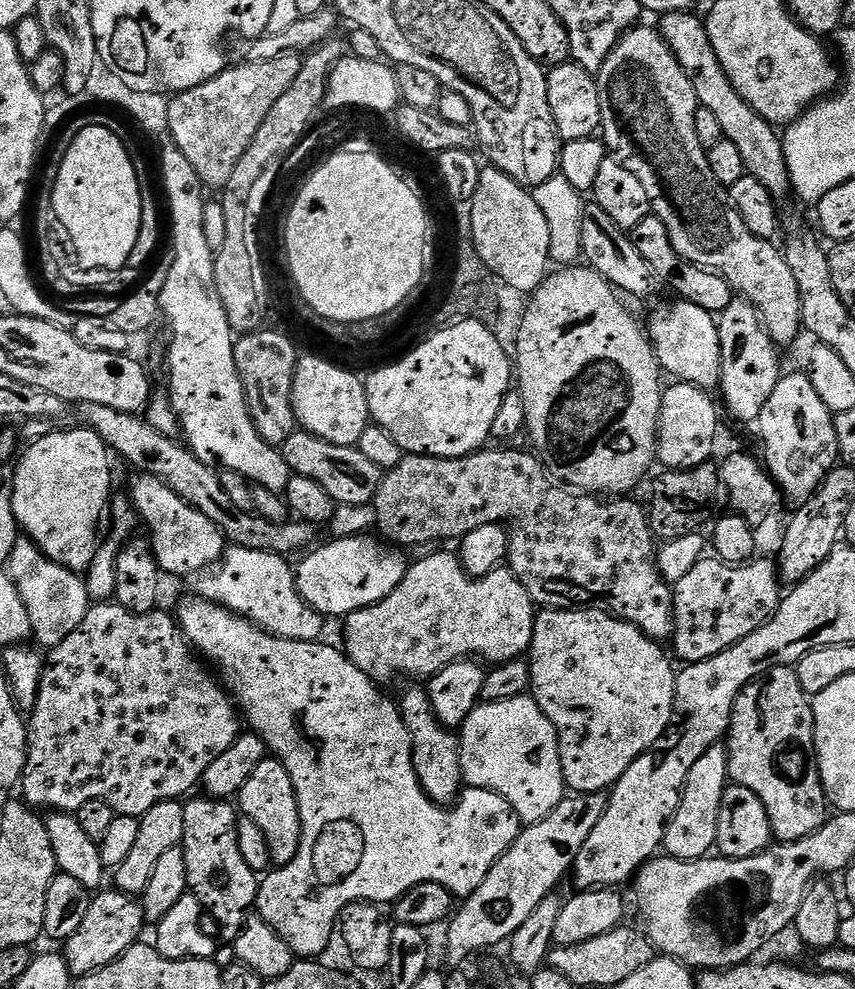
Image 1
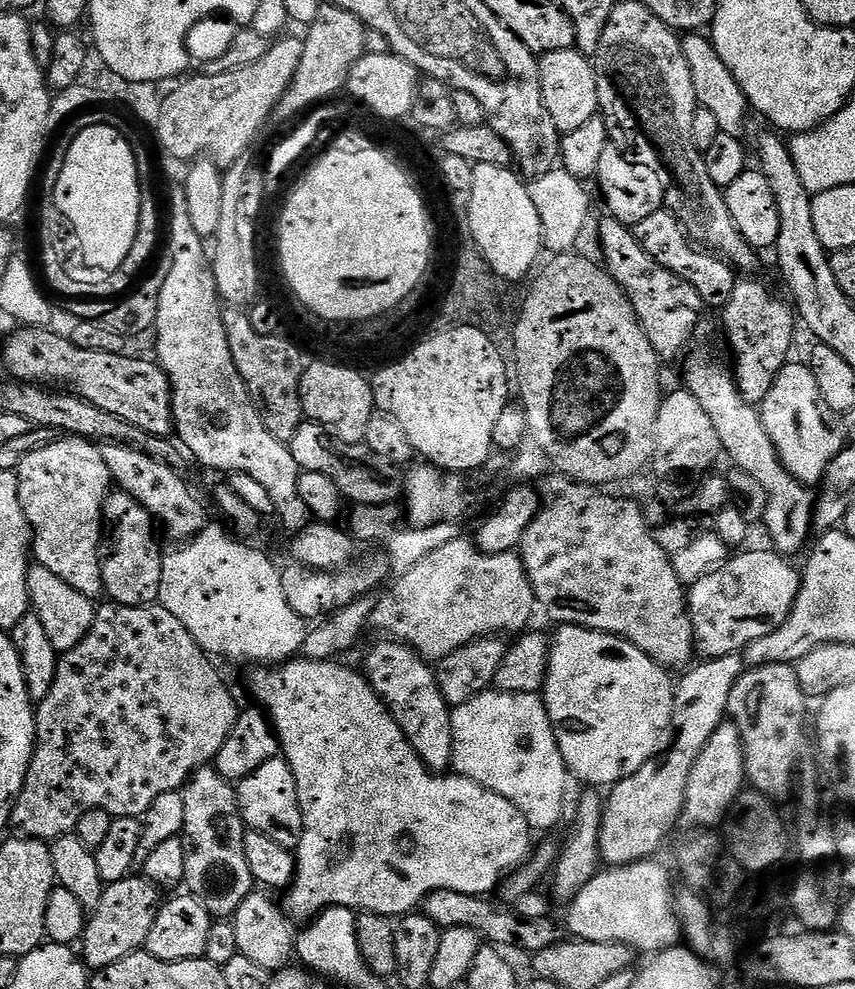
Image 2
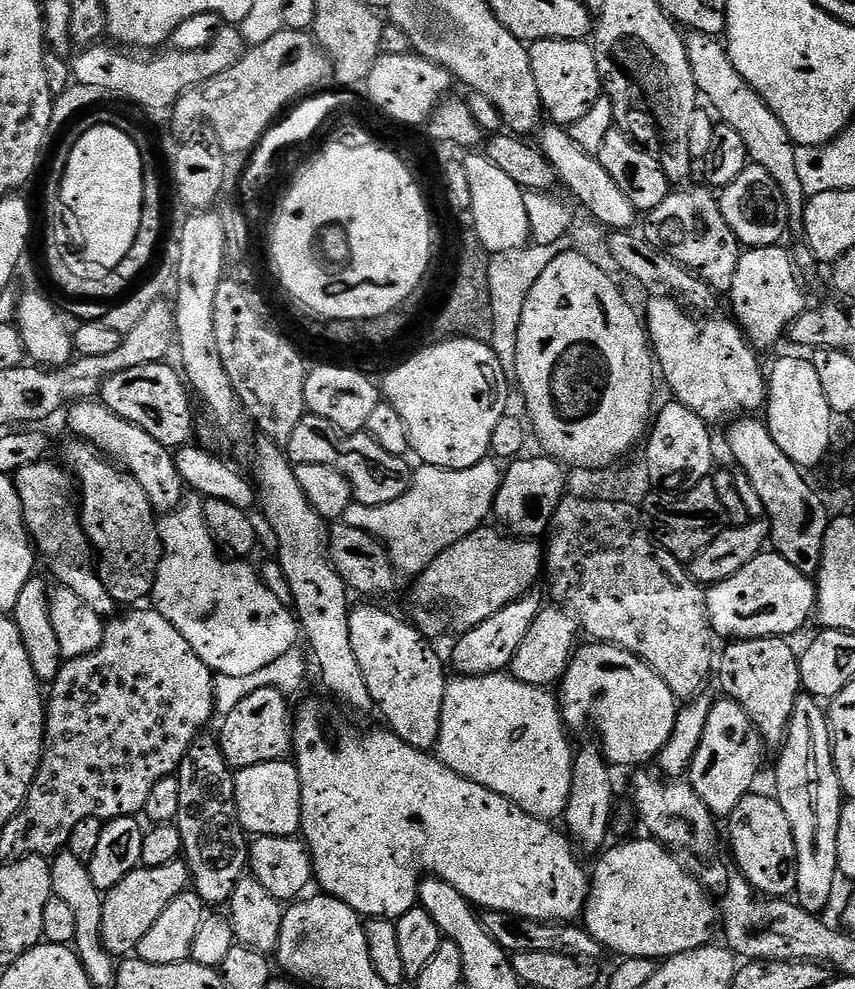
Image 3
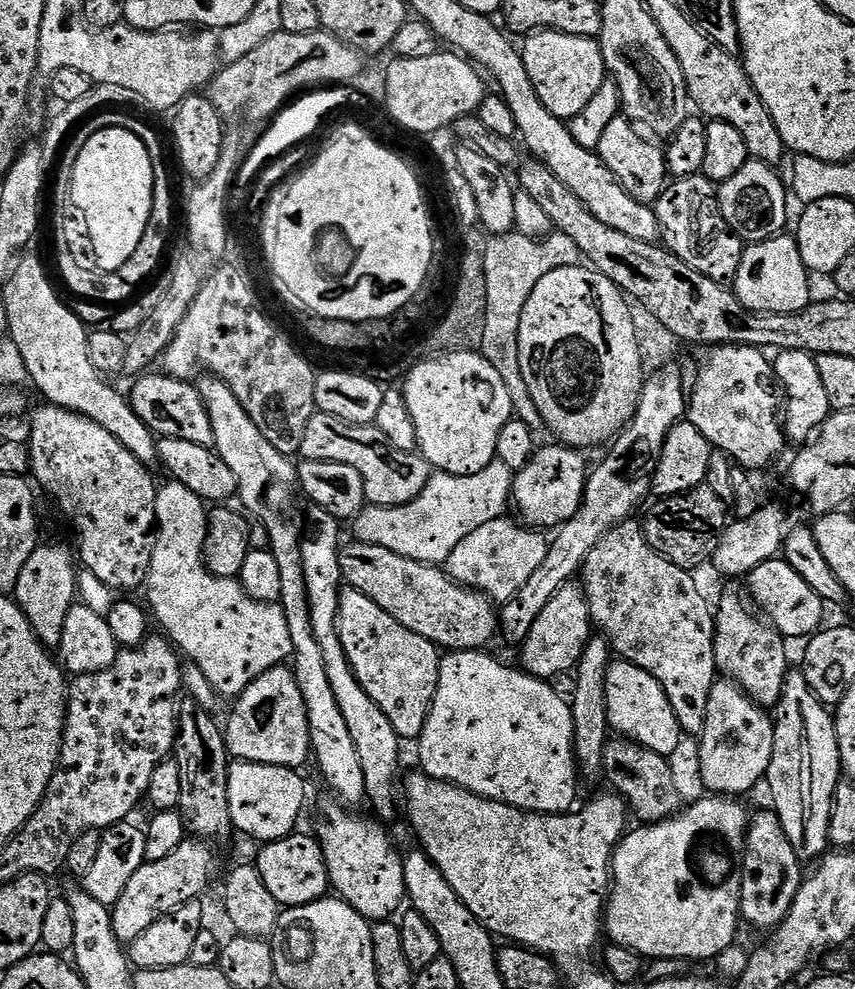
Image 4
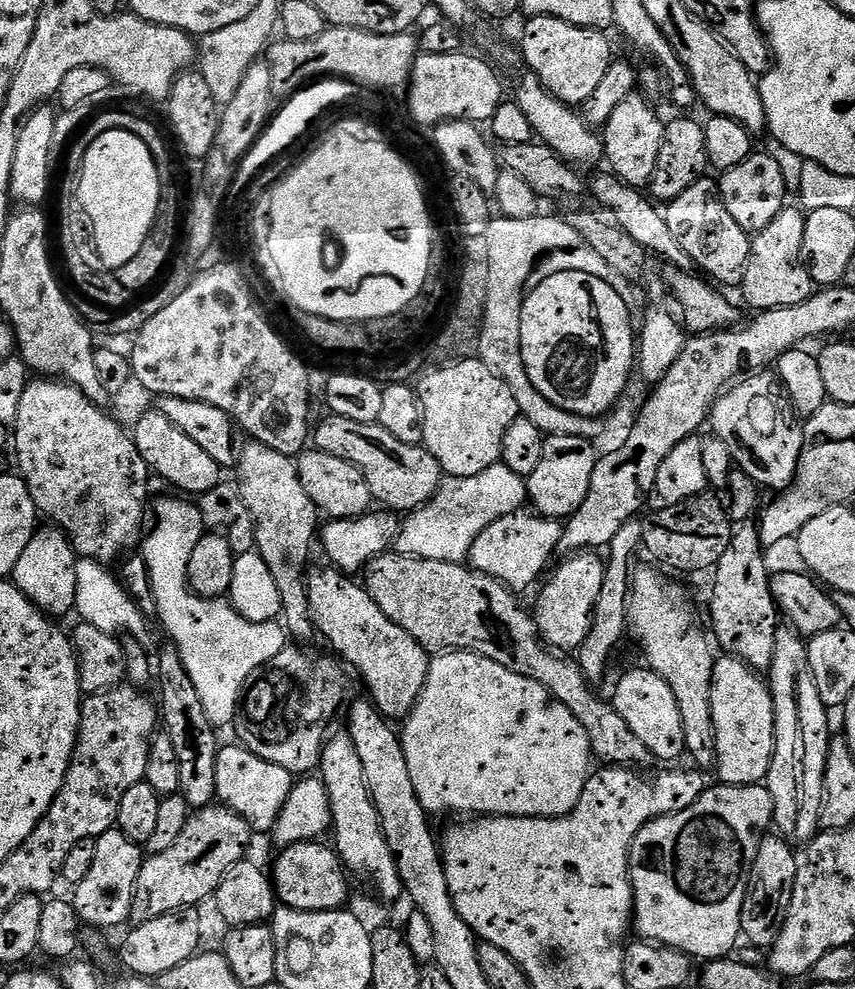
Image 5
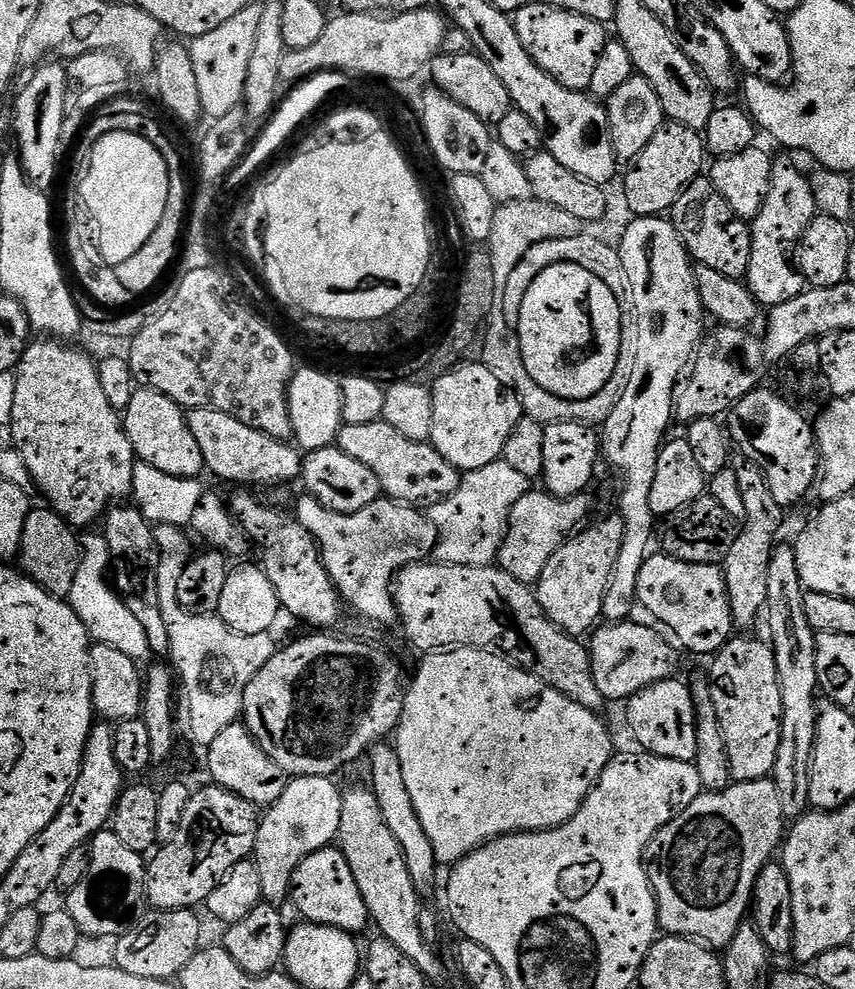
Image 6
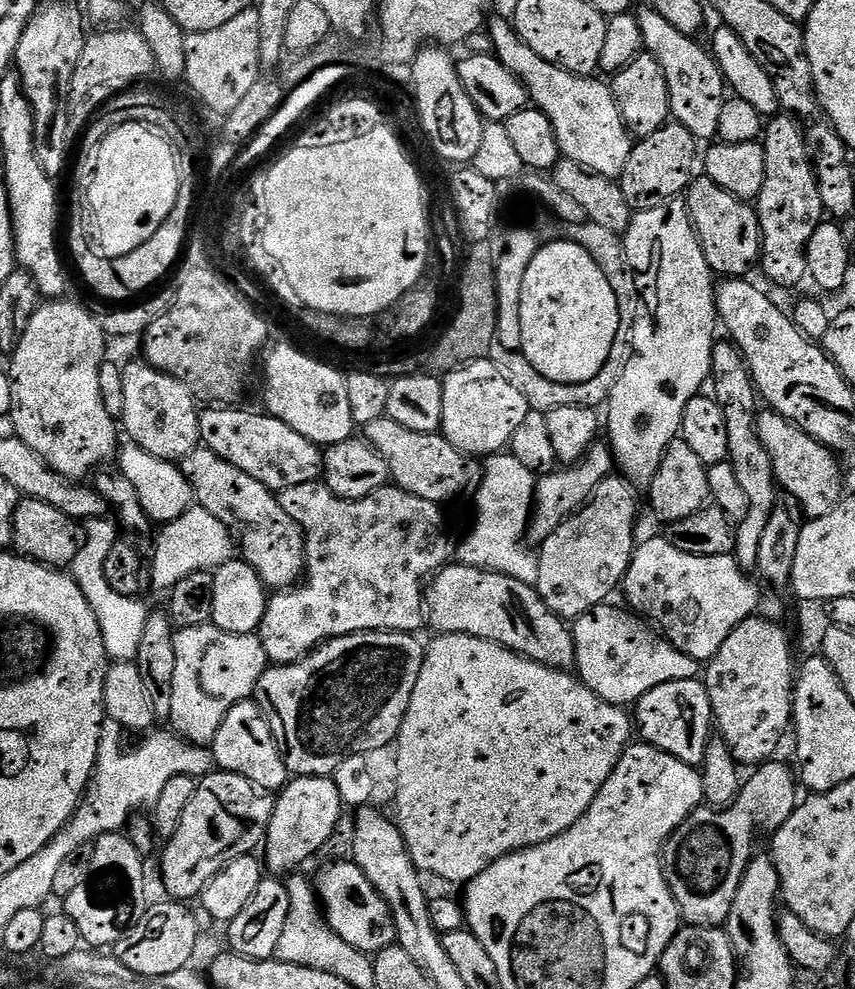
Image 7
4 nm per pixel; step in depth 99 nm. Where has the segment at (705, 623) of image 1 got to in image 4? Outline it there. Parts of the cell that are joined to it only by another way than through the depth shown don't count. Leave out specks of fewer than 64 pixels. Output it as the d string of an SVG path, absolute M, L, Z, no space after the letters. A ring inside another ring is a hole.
M777 558L762 562L762 566L748 573L746 583L749 584L747 587L750 589L755 607L767 617L773 628L780 631L781 636L808 638L825 623L823 620L826 605L823 598L814 594L814 589L799 576L798 570L794 570L794 566L787 564L784 559Z

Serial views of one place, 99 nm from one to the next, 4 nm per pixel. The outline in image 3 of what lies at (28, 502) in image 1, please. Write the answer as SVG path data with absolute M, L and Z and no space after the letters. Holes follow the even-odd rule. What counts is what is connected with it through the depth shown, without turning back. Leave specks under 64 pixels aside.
M43 460L14 474L16 489L22 500L24 522L39 557L44 560L61 587L73 590L90 610L106 619L118 612L116 600L112 599L97 574L96 559L91 540L85 534L76 503L74 478L63 466Z

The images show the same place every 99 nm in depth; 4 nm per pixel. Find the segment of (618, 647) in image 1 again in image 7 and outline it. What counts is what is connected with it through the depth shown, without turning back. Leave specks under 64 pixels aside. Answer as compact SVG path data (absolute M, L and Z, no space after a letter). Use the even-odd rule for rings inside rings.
M699 679L654 686L654 690L642 694L642 698L636 701L634 724L643 743L653 744L658 750L682 762L699 766L706 758L706 746L714 735L714 717L708 689Z

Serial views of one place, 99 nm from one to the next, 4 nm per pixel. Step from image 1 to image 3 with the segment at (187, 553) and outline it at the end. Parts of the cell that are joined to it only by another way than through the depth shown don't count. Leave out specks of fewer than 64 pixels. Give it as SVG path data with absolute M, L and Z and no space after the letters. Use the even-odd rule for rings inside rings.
M99 399L77 400L67 409L68 428L73 437L79 438L104 453L109 460L120 465L146 490L153 510L157 514L175 512L186 495L186 485L176 465L173 449L162 446L158 438L146 434L142 426L128 422ZM69 411L69 412L68 412Z

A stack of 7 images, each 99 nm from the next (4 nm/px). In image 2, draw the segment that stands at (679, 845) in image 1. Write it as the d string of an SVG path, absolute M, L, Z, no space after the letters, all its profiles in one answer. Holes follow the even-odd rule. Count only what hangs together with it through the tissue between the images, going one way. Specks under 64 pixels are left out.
M725 722L718 730L714 730L710 742L706 742L706 750L698 754L698 762L694 762L694 770L690 770L690 778L686 782L683 819L697 824L695 827L700 830L712 830L723 825L730 806L745 784L744 743L735 724Z

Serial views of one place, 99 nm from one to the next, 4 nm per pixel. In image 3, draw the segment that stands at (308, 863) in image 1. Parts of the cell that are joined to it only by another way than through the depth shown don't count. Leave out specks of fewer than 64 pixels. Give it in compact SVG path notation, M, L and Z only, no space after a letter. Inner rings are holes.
M304 708L301 712L295 713L292 750L302 786L300 826L303 839L308 846L308 852L312 855L314 880L317 885L320 883L319 891L321 893L340 899L346 906L352 907L361 917L383 918L395 922L399 916L406 914L406 910L417 907L422 874L427 874L429 877L444 880L450 886L454 886L454 890L458 890L458 894L465 896L469 904L480 910L505 912L506 914L514 914L518 918L537 920L547 924L576 922L583 917L584 904L588 901L590 872L587 867L584 869L576 861L577 853L574 851L574 845L559 827L556 829L556 826L553 826L549 821L539 820L526 814L526 810L522 810L517 804L510 802L510 798L502 798L502 794L494 794L494 790L486 790L482 786L478 786L478 782L467 780L462 774L450 770L432 752L419 752L414 746L402 742L402 738L395 736L392 731L383 731L372 732L369 736L344 736L337 742L335 748L328 741L328 736L324 733L324 724L314 709Z

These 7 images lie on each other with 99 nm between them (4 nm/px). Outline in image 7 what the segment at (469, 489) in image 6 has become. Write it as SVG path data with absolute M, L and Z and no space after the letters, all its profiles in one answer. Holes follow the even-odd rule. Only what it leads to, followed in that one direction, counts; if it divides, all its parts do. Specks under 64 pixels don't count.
M510 454L487 457L485 464L488 465L484 468L484 477L476 492L476 521L465 534L464 541L458 544L459 563L506 574L510 578L518 578L518 582L535 586L540 558L526 543L526 537L536 499L537 477Z

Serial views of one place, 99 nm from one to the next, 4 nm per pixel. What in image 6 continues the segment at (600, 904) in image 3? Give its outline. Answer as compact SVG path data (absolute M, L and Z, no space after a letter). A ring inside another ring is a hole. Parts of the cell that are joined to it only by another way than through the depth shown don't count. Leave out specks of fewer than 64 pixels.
M775 779L733 782L720 792L701 791L700 796L694 798L694 802L690 802L690 806L686 806L686 810L682 810L682 814L678 814L669 824L662 826L662 830L658 830L658 834L654 834L654 838L648 843L646 853L648 880L651 882L652 889L656 895L656 913L660 919L661 929L667 935L687 936L701 941L716 950L727 949L728 944L734 938L734 934L738 934L741 924L745 923L746 917L749 915L752 891L754 890L754 882L758 878L758 874L773 859L774 853L781 847L785 835L786 817L782 810L782 798L778 794L778 786Z

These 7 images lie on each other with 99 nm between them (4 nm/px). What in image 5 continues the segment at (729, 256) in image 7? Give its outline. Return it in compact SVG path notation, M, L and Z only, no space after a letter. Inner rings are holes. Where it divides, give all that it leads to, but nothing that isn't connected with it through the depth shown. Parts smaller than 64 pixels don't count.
M705 178L694 182L690 190L682 190L678 198L667 201L663 214L674 238L678 238L678 246L682 246L682 250L692 259L693 265L697 269L701 268L699 271L709 281L725 289L739 289L743 285L746 262L750 262L752 236L742 230L742 226L738 226L734 218L730 218L730 210L726 210L720 200L720 190L715 179Z

